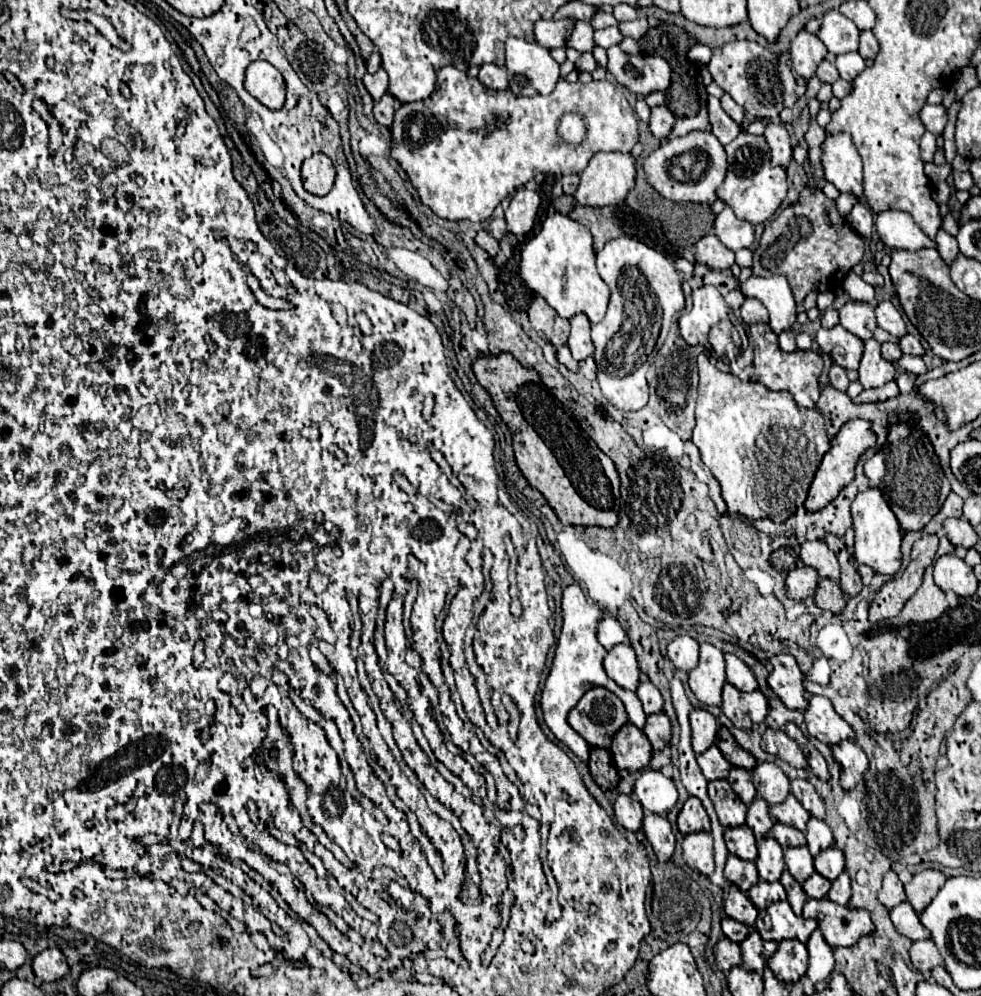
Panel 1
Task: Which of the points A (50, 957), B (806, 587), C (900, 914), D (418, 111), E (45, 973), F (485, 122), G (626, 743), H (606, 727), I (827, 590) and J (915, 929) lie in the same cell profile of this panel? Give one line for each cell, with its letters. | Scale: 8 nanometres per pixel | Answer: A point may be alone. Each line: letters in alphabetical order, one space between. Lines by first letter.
A E
B
C J
D F
G
H
I

